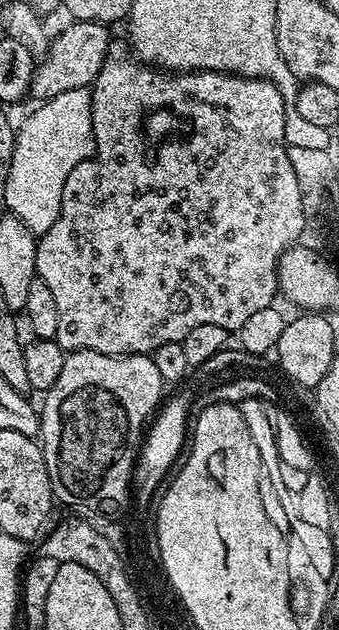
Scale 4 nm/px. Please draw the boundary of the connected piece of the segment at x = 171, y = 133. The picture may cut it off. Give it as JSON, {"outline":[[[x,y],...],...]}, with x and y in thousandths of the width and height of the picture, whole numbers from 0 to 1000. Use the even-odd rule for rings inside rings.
{"outline":[[[330,67],[319,73],[316,90],[307,92],[295,114],[283,119],[268,148],[268,198],[274,200],[274,219],[280,221],[280,238],[251,257],[215,263],[204,283],[192,283],[192,302],[180,302],[180,340],[168,340],[168,352],[145,359],[106,379],[109,416],[103,417],[103,437],[112,444],[145,454],[156,467],[159,483],[168,484],[168,527],[159,540],[171,543],[186,557],[236,559],[239,556],[274,556],[286,562],[333,562],[336,565],[431,565],[454,562],[475,549],[490,546],[537,546],[546,530],[572,524],[581,517],[652,517],[673,530],[702,529],[723,517],[758,492],[782,492],[785,487],[808,484],[823,463],[823,411],[850,394],[873,386],[882,373],[900,368],[882,332],[882,310],[870,297],[870,281],[861,278],[861,259],[853,257],[847,229],[841,219],[841,184],[844,162],[835,159],[829,143],[805,137],[791,127],[761,127],[743,121],[684,121],[676,114],[499,114],[472,111],[454,105],[416,105],[413,97],[381,81],[372,68],[348,70]]]}

